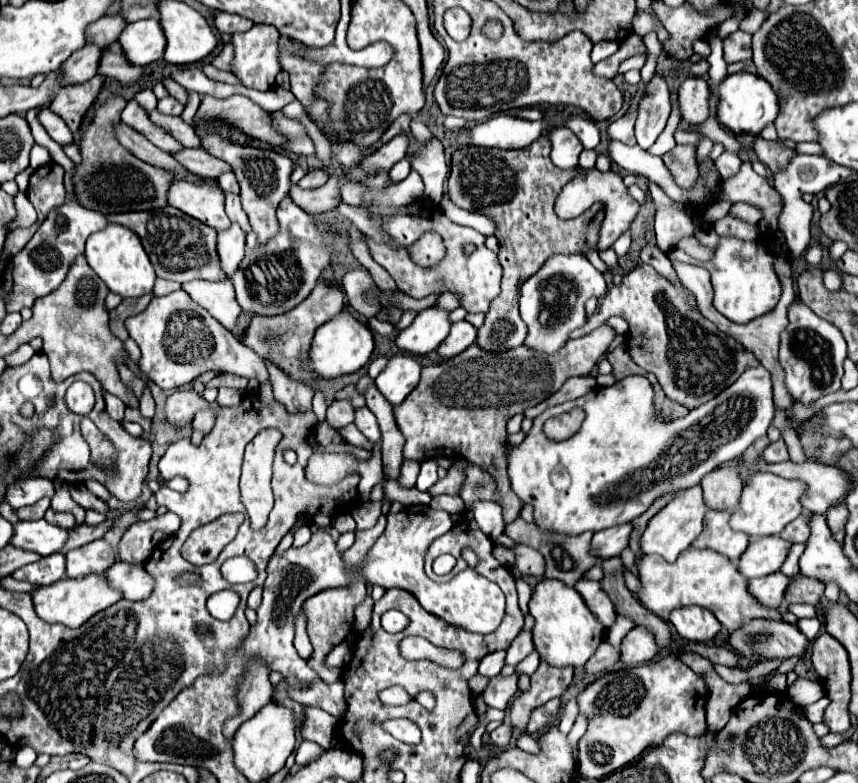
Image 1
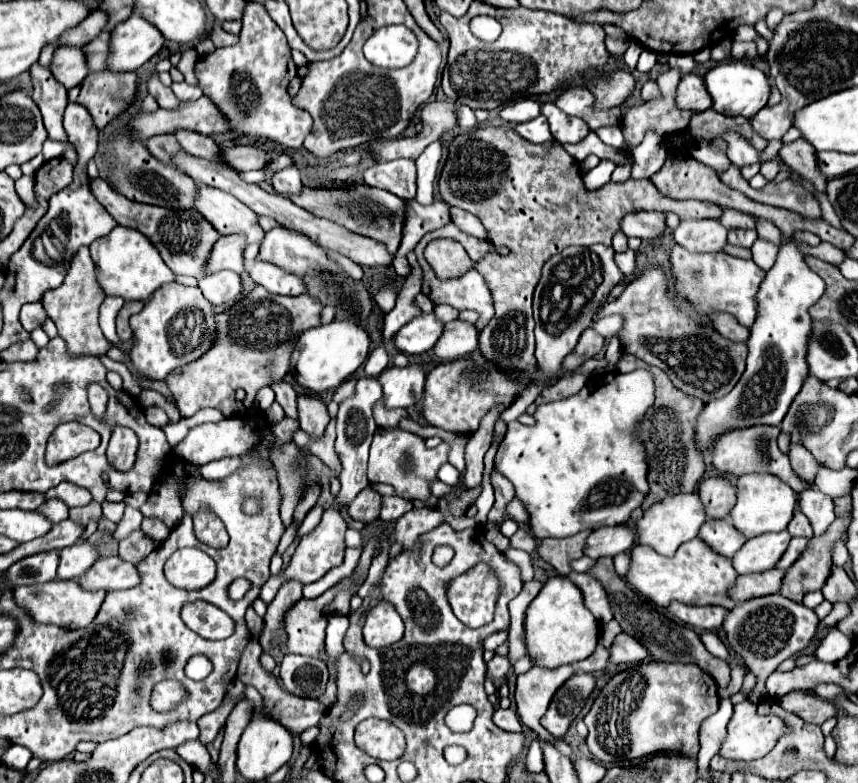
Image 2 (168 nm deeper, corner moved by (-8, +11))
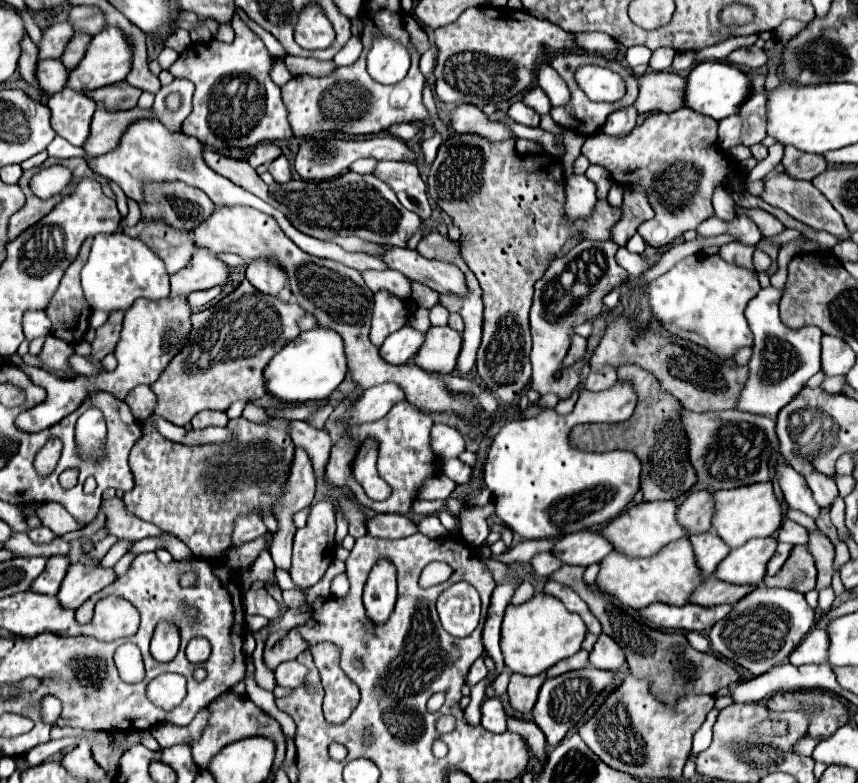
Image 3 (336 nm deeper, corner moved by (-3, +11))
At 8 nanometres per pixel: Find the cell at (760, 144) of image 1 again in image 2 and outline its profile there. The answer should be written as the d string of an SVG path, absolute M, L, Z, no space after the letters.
M798 138L796 142L782 146L780 156L792 172L797 172L801 177L812 182L816 190L820 192L826 190L827 179L818 168L816 150L804 138Z

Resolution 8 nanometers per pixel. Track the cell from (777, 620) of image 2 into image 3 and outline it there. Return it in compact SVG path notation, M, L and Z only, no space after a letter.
M761 584L757 590L741 598L733 610L711 628L709 642L713 652L743 666L751 676L761 676L785 662L813 626L815 612L809 608L801 592Z

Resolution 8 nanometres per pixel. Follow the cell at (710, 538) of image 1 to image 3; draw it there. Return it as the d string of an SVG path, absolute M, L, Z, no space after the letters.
M715 530L689 536L689 540L693 544L697 564L705 576L711 576L715 572L715 568L719 566L719 562L725 560L725 556L729 556L729 552L731 552L731 548L727 548L727 544L723 544L723 540L719 540Z

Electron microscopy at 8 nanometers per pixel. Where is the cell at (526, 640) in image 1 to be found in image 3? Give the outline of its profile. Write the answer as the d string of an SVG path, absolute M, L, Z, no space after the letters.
M479 658L473 666L471 666L471 670L469 670L469 676L467 676L467 684L469 686L473 686L473 684L477 684L479 680L483 680L487 676L487 666L485 666L485 662L483 662L483 658Z

